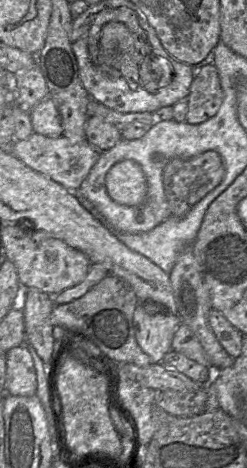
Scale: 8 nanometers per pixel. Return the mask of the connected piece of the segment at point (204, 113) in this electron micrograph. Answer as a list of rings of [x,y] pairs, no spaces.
[[[208,64],[195,73],[187,97],[187,114],[185,123],[200,124],[212,118],[219,111],[224,100],[216,66]]]

